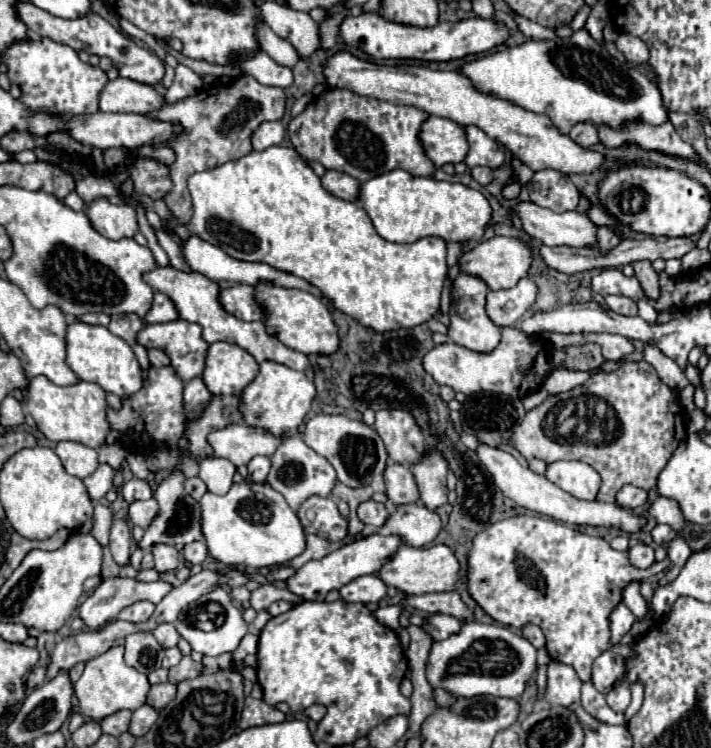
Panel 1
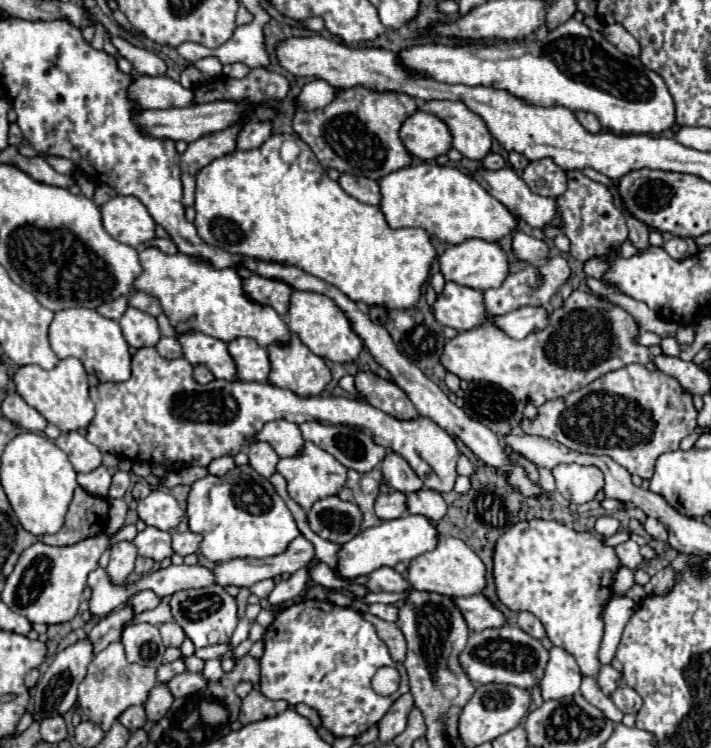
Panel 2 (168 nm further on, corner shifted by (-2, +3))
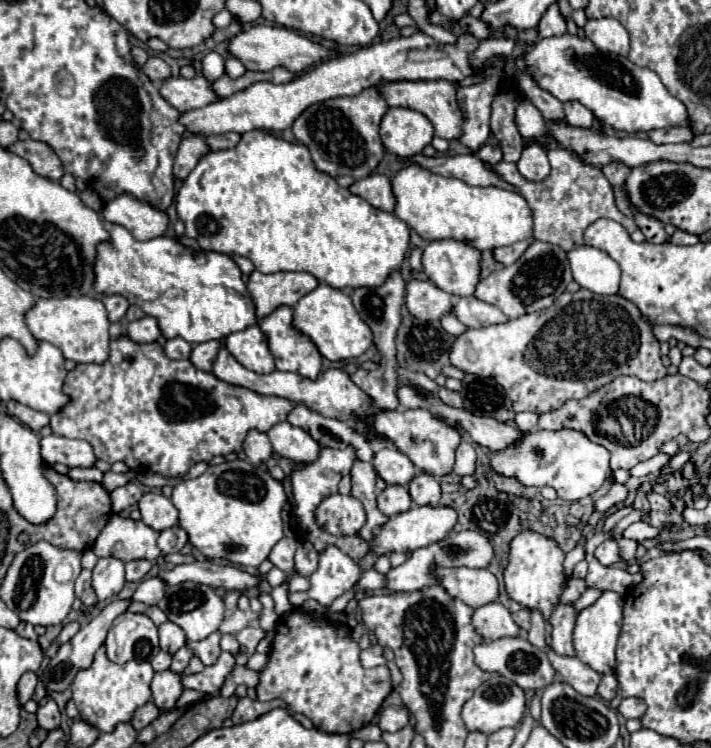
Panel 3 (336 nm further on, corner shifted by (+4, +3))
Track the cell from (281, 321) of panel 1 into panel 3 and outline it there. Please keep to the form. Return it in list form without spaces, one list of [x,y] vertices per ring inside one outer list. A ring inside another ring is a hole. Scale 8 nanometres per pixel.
[[[320,284],[316,290],[300,298],[300,302],[294,306],[294,326],[302,334],[310,336],[320,354],[332,362],[358,358],[372,346],[370,326],[358,316],[352,300],[342,290],[330,288],[328,284]]]

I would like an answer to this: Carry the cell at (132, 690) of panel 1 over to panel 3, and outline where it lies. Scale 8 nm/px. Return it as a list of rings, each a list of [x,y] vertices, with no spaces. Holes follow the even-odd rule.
[[[98,648],[94,654],[92,666],[84,668],[76,674],[72,684],[72,698],[76,702],[76,708],[80,712],[80,718],[100,732],[112,732],[116,724],[130,722],[134,716],[134,710],[152,700],[150,682],[154,678],[154,670],[148,662],[126,662],[126,664],[114,664],[106,658],[106,648]]]

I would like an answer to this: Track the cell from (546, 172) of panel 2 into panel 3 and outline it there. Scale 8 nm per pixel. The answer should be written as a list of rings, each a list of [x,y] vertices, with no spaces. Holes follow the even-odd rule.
[[[530,142],[524,146],[522,156],[518,160],[518,170],[528,180],[544,180],[550,172],[550,164],[546,158],[546,150],[538,142]]]

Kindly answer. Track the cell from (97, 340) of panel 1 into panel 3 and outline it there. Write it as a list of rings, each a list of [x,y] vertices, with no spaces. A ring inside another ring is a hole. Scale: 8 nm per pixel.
[[[64,296],[36,300],[36,304],[24,314],[26,326],[36,340],[46,340],[60,348],[64,358],[84,364],[102,364],[110,352],[108,316],[102,300],[90,296]]]

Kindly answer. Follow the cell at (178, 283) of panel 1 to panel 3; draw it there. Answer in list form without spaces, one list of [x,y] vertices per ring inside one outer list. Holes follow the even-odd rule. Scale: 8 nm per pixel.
[[[102,222],[110,240],[96,248],[94,290],[104,296],[120,294],[130,304],[142,308],[144,314],[154,316],[166,340],[184,338],[190,344],[200,344],[226,338],[258,322],[256,306],[242,282],[242,272],[228,254],[212,250],[194,252],[168,236],[140,242],[126,228]]]

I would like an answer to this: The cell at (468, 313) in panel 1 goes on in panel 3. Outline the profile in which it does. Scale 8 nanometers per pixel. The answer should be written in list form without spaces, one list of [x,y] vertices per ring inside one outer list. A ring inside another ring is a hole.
[[[410,280],[404,302],[414,318],[426,322],[440,320],[444,314],[450,314],[454,306],[452,296],[428,280]]]

